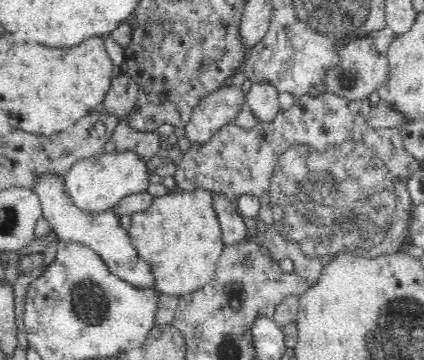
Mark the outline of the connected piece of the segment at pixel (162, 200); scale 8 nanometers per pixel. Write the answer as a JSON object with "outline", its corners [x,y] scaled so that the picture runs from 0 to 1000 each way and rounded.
{"outline":[[[476,522],[399,533],[363,547],[342,583],[307,600],[302,644],[316,689],[356,744],[380,817],[420,825],[472,817],[505,778],[512,728],[531,692],[502,539]]]}

